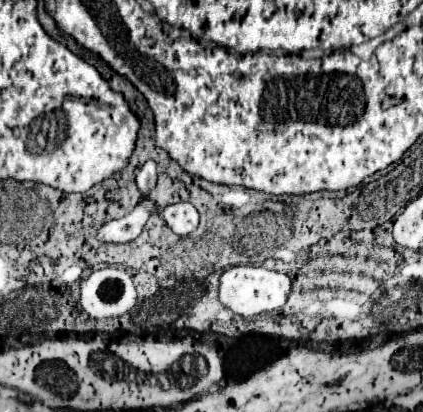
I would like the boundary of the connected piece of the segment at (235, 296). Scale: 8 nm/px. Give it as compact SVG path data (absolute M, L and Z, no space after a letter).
M237 265L223 273L221 283L219 283L219 301L241 317L253 317L253 315L259 315L265 311L279 309L287 301L289 289L291 289L291 279L283 273L269 271L265 267Z

